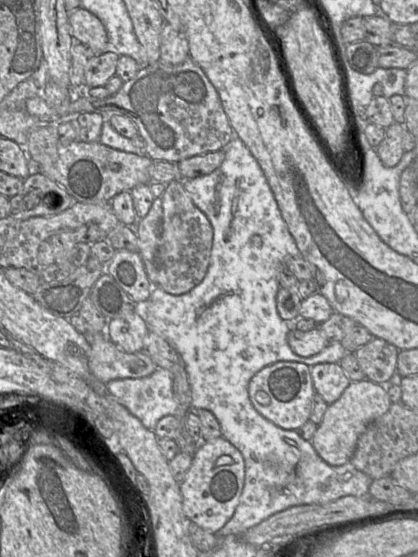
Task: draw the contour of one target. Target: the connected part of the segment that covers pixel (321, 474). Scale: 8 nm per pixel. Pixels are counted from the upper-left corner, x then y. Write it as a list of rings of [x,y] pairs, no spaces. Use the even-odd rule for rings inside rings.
[[[234,130],[232,134],[232,140],[229,142],[225,149],[221,150],[224,150],[225,157],[222,164],[216,170],[204,176],[182,180],[183,186],[191,197],[193,203],[206,215],[213,228],[213,243],[211,248],[210,264],[204,279],[192,290],[182,295],[169,294],[160,286],[155,285],[152,287],[152,291],[148,300],[141,306],[141,316],[147,323],[149,331],[154,332],[165,339],[178,352],[184,362],[191,390],[191,408],[205,409],[213,413],[219,422],[221,436],[229,441],[234,447],[236,447],[244,458],[245,480],[243,490],[233,516],[217,533],[220,539],[238,538],[245,531],[266,520],[273,514],[293,506],[305,504],[324,504],[344,496],[371,498],[369,496],[369,486],[373,481],[369,475],[356,469],[351,462],[347,462],[341,466],[331,466],[327,464],[317,454],[310,441],[304,440],[295,430],[284,430],[274,425],[272,422],[268,421],[262,415],[260,415],[251,404],[248,396],[248,384],[251,378],[264,367],[281,361],[298,362],[309,367],[320,363],[339,363],[340,360],[345,356],[346,350],[340,342],[330,342],[320,353],[311,357],[300,357],[291,350],[288,344],[287,336],[290,330],[295,329],[295,321],[284,321],[278,315],[276,308],[276,296],[280,286],[277,280],[277,273],[280,265],[285,264],[287,259],[299,257],[300,252],[294,238],[290,234],[288,227],[282,218],[276,199],[260,165],[251,154],[249,149],[242,142],[242,140],[234,132]]]

